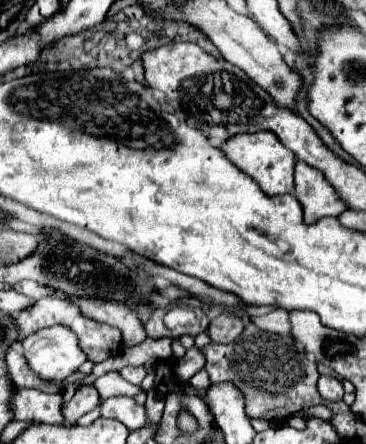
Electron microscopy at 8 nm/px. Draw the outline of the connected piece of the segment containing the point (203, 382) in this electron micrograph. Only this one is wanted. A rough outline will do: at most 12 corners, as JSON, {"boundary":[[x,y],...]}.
{"boundary":[[197,372],[193,382],[199,398],[205,402],[205,392],[211,386],[207,372]]}

